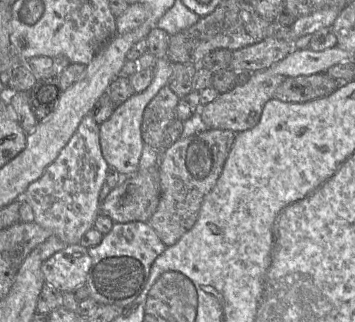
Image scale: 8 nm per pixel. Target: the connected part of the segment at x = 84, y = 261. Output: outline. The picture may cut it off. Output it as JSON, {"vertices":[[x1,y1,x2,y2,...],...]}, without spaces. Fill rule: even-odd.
{"vertices":[[75,244,43,261,41,269,45,283,63,294,86,285,91,263,88,249]]}

